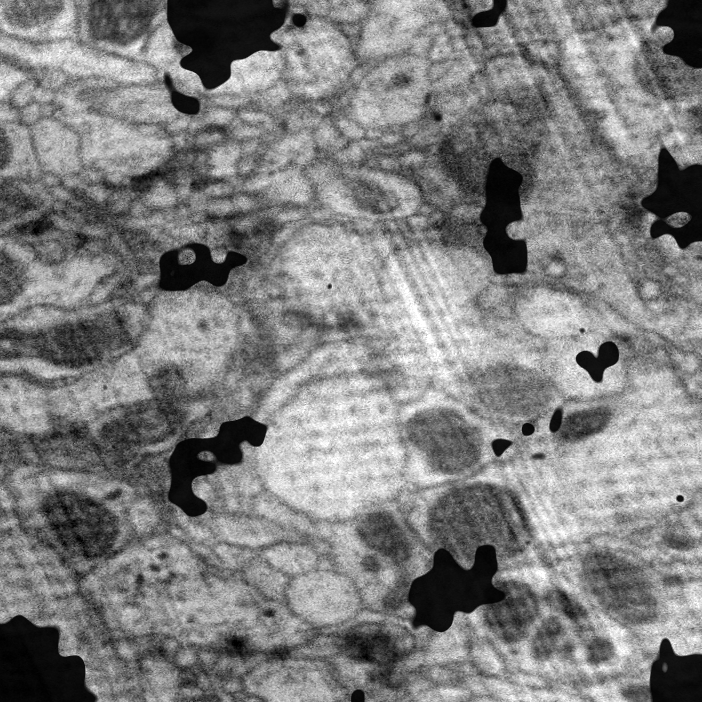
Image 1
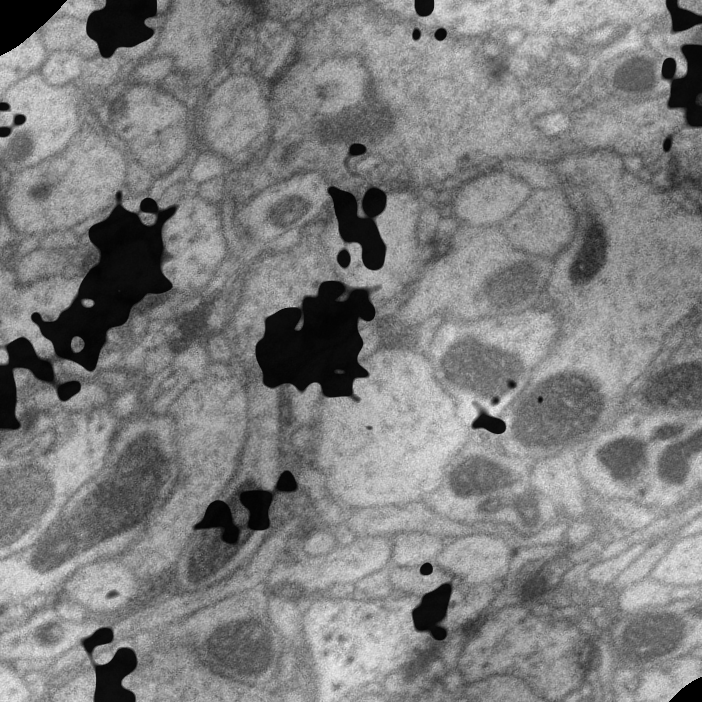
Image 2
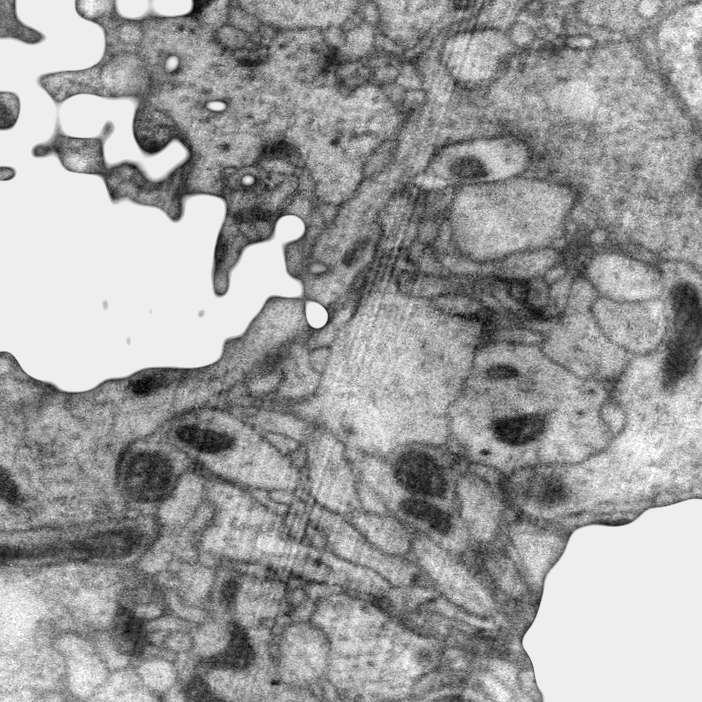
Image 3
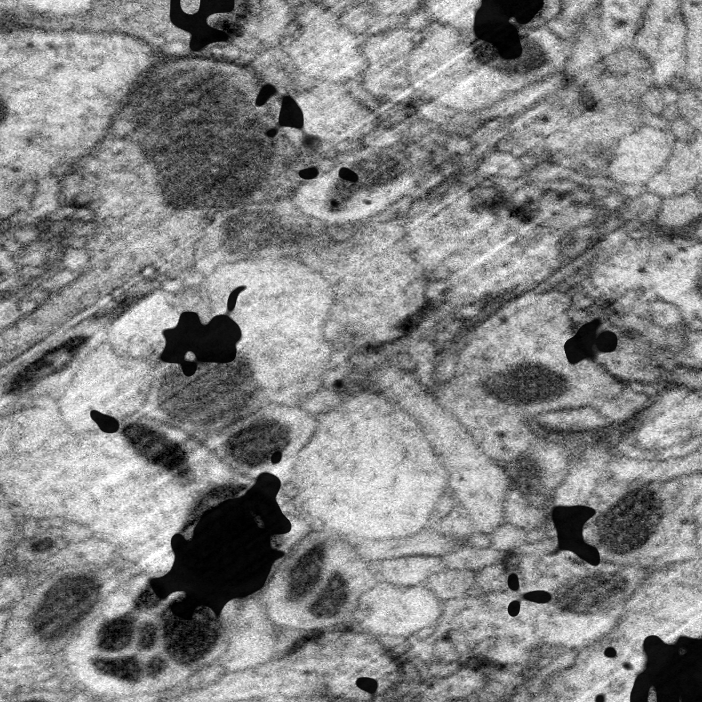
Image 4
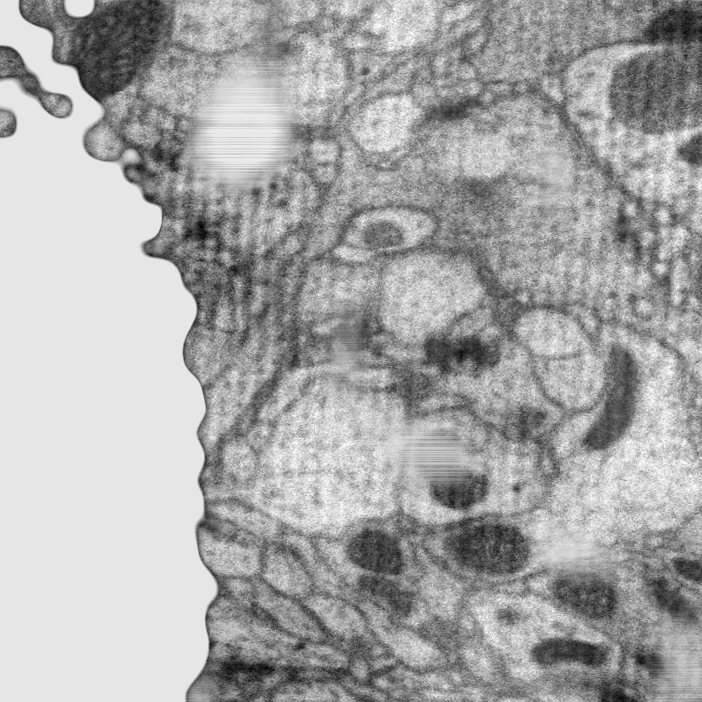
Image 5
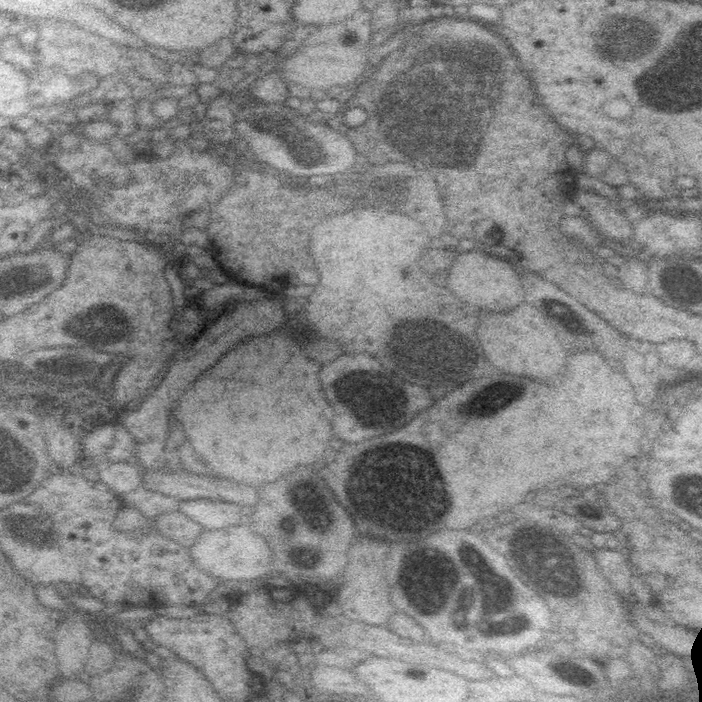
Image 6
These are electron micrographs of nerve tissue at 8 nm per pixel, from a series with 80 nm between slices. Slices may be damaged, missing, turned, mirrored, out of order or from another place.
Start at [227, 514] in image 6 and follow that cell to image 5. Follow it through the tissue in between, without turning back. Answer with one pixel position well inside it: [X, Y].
[285, 573]

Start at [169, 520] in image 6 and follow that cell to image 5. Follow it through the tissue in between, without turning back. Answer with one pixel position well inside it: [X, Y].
[285, 613]

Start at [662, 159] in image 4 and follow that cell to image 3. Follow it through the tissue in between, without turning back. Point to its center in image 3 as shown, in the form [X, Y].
[126, 75]

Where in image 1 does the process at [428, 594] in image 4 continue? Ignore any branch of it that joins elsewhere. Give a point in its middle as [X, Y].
[322, 598]

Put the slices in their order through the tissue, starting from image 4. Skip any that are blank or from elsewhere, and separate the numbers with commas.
4, 6, 1, 2, 5, 3

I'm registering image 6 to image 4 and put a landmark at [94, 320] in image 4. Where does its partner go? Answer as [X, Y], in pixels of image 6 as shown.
[540, 287]

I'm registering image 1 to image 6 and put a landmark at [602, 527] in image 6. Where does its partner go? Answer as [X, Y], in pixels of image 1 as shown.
[682, 557]

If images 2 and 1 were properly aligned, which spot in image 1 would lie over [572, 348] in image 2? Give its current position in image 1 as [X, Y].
[533, 477]

